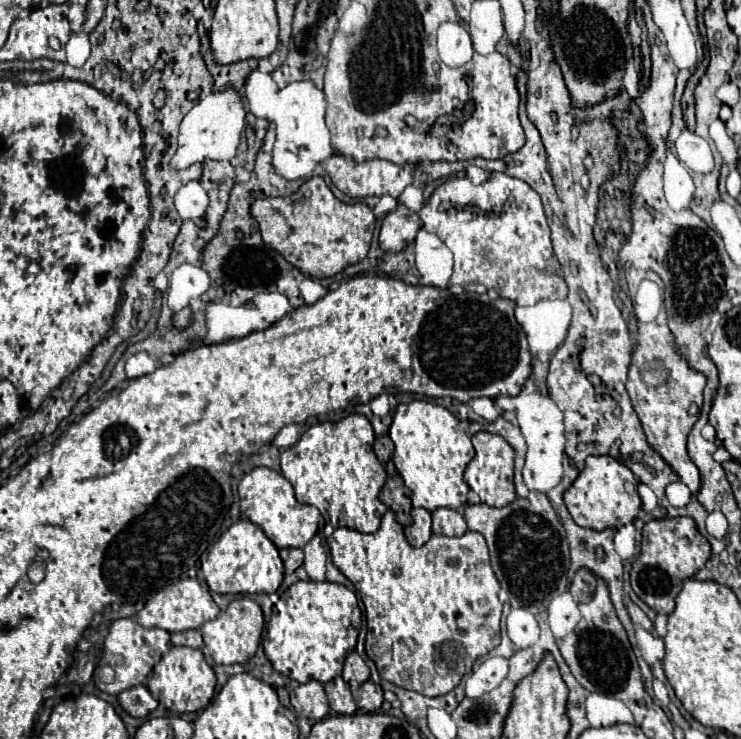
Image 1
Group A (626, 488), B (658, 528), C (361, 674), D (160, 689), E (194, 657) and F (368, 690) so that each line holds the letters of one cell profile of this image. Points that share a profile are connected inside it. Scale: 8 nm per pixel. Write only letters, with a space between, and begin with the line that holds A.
A
B
C
D E
F

